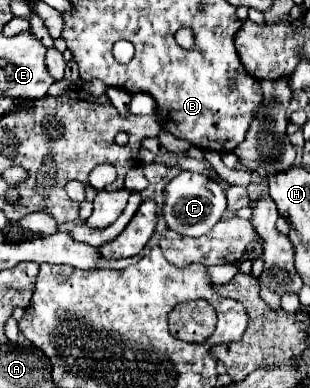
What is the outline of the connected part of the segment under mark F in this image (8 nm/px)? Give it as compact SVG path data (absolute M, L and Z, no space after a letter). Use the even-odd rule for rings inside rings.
M180 172L168 186L164 188L164 208L162 216L170 230L176 230L186 236L204 236L212 230L212 226L226 212L226 196L224 190L210 178L194 172Z

